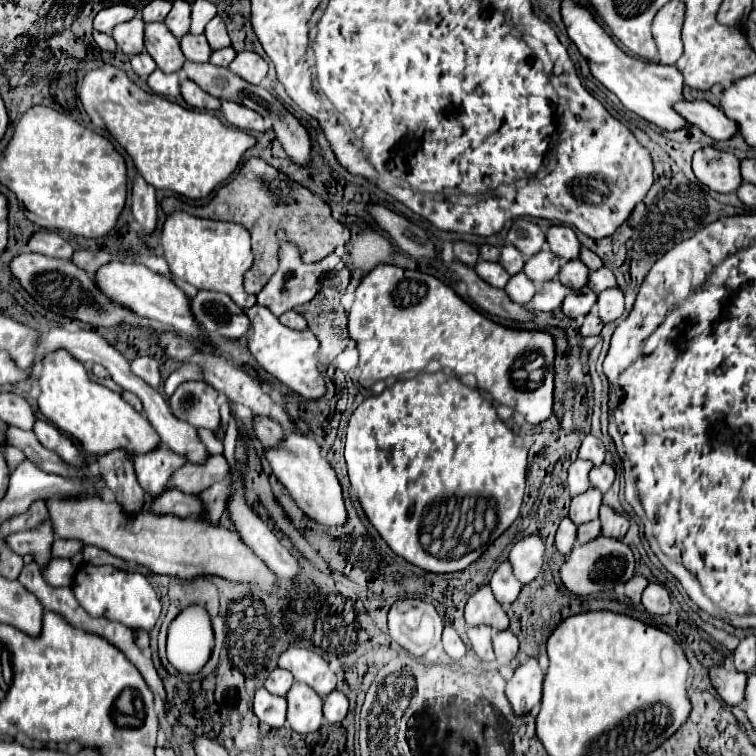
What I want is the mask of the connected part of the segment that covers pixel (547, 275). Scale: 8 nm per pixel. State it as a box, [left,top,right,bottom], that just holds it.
[524,250,560,282]

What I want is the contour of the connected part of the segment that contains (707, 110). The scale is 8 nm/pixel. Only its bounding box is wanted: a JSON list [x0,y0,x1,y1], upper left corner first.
[676,100,738,140]

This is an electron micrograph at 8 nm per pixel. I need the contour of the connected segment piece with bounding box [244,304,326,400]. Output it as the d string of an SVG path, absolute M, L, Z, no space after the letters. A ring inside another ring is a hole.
M252 306L244 310L246 316L252 322L252 330L248 334L248 348L252 352L252 356L256 358L256 362L274 378L278 378L282 384L286 384L288 388L292 388L294 392L302 394L304 398L320 398L326 392L324 386L324 378L318 370L316 364L316 350L318 350L318 340L310 330L292 330L288 326L284 326L282 322L278 322L278 318L266 310L264 306Z

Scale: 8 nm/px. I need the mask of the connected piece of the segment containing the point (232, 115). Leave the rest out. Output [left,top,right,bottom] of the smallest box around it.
[222,100,266,132]

